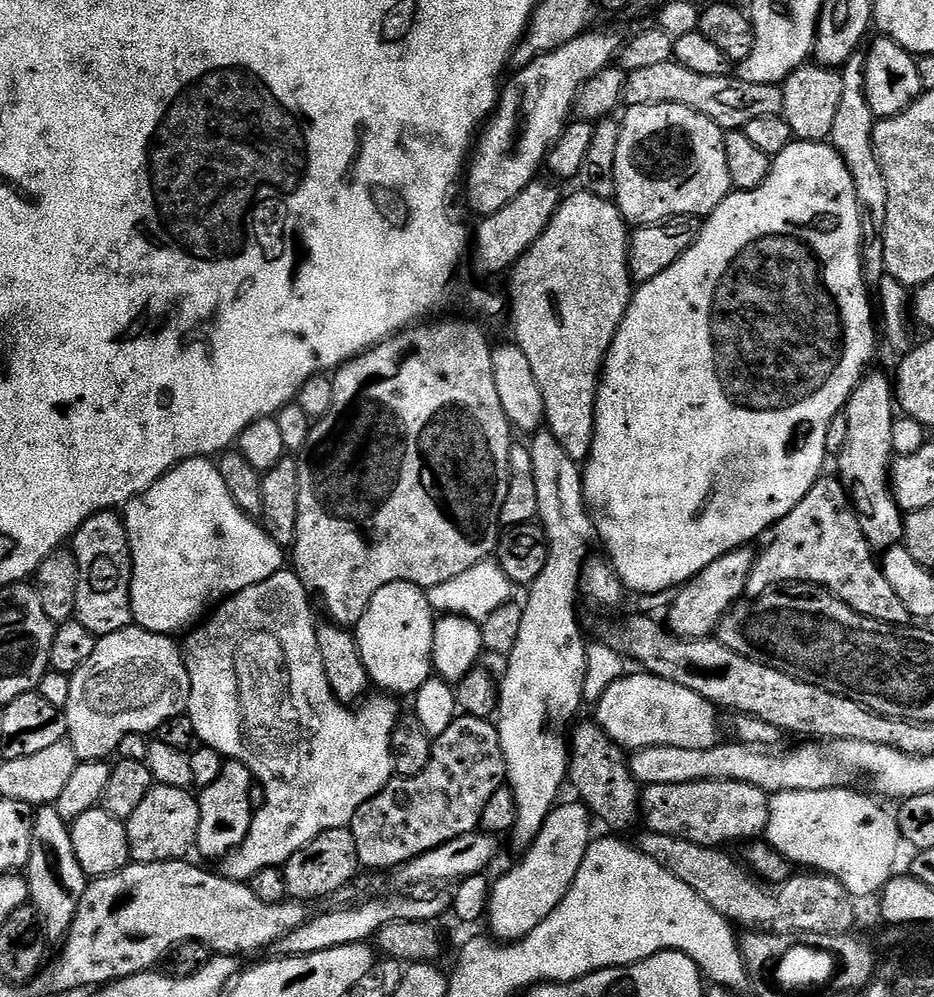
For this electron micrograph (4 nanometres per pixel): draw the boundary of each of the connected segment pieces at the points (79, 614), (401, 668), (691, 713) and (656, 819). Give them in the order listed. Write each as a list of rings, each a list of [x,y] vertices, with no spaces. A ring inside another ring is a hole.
[[[115,511],[94,514],[70,541],[78,566],[78,598],[74,619],[97,638],[129,627],[132,618],[132,551],[124,521]]]
[[[390,582],[370,598],[370,606],[366,606],[366,614],[354,625],[354,635],[358,642],[358,650],[362,662],[368,671],[369,681],[388,692],[401,692],[411,697],[433,675],[432,647],[434,646],[434,626],[437,617],[434,615],[428,593],[425,589],[410,582]]]
[[[636,670],[633,676],[631,676],[631,674],[625,674],[620,679],[614,681],[605,693],[602,694],[600,700],[594,704],[594,710],[596,710],[596,716],[594,716],[595,723],[600,725],[600,729],[603,730],[614,743],[620,745],[620,747],[625,750],[639,750],[642,748],[654,748],[656,746],[678,746],[678,750],[710,750],[716,747],[718,743],[718,737],[716,737],[716,715],[718,715],[718,709],[716,705],[710,703],[706,698],[694,694],[694,690],[686,690],[686,686],[678,686],[666,678],[658,678],[654,674],[643,670]]]
[[[699,780],[698,782],[682,782],[681,784],[649,784],[642,792],[642,820],[646,825],[647,831],[657,832],[658,834],[666,834],[667,836],[681,836],[695,844],[701,844],[707,848],[720,848],[728,846],[724,844],[736,844],[739,840],[752,840],[765,835],[768,826],[768,801],[769,793],[764,792],[758,786],[747,784],[746,782],[738,782],[737,780]]]

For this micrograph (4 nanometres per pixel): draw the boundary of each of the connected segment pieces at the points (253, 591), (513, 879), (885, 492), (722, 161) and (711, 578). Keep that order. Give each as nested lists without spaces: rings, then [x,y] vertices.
[[[281,570],[266,578],[266,582],[258,582],[238,594],[227,597],[219,605],[216,613],[213,611],[199,625],[197,632],[187,633],[188,641],[183,641],[182,651],[184,653],[184,665],[190,674],[190,698],[188,699],[187,716],[194,722],[197,741],[201,745],[211,746],[218,750],[220,755],[228,760],[237,760],[248,767],[253,777],[264,787],[264,805],[255,809],[252,817],[252,825],[248,831],[248,837],[240,844],[237,851],[231,852],[226,858],[226,875],[229,880],[239,880],[241,882],[251,881],[254,874],[258,874],[267,868],[280,868],[288,863],[294,853],[302,850],[314,838],[321,836],[326,830],[349,827],[358,810],[374,794],[383,790],[391,780],[394,779],[394,769],[392,767],[392,730],[397,722],[397,717],[393,716],[371,716],[368,712],[360,712],[355,716],[351,707],[345,706],[337,700],[336,695],[330,690],[330,682],[326,678],[326,670],[322,670],[322,654],[318,654],[318,638],[316,630],[318,620],[312,617],[312,604],[310,593],[301,582],[299,576],[292,570]]]
[[[557,803],[546,818],[535,840],[527,845],[524,861],[516,864],[500,881],[493,883],[488,897],[486,924],[492,927],[491,935],[500,942],[523,940],[566,898],[574,878],[586,858],[588,845],[594,839],[593,817],[583,803]]]
[[[868,374],[861,379],[844,406],[846,446],[838,453],[838,479],[860,518],[860,529],[876,550],[887,550],[904,539],[904,516],[892,497],[890,469],[894,459],[892,435],[897,417],[894,412],[894,384],[884,376]]]
[[[677,104],[634,106],[625,113],[624,120],[619,121],[618,154],[614,158],[614,203],[621,216],[636,226],[658,224],[677,216],[707,218],[733,191],[726,166],[725,129],[694,109]]]
[[[745,546],[737,548],[734,552],[727,552],[722,558],[710,562],[706,570],[702,570],[694,579],[683,585],[676,592],[670,609],[671,631],[685,640],[703,640],[711,637],[719,629],[720,621],[732,609],[732,605],[745,595],[743,592],[747,588],[750,588],[754,567],[752,550],[751,547]]]

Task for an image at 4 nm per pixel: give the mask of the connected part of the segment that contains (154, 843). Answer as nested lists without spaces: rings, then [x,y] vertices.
[[[156,784],[142,798],[138,810],[126,822],[130,857],[138,864],[161,864],[185,859],[196,847],[200,801],[186,788]]]

